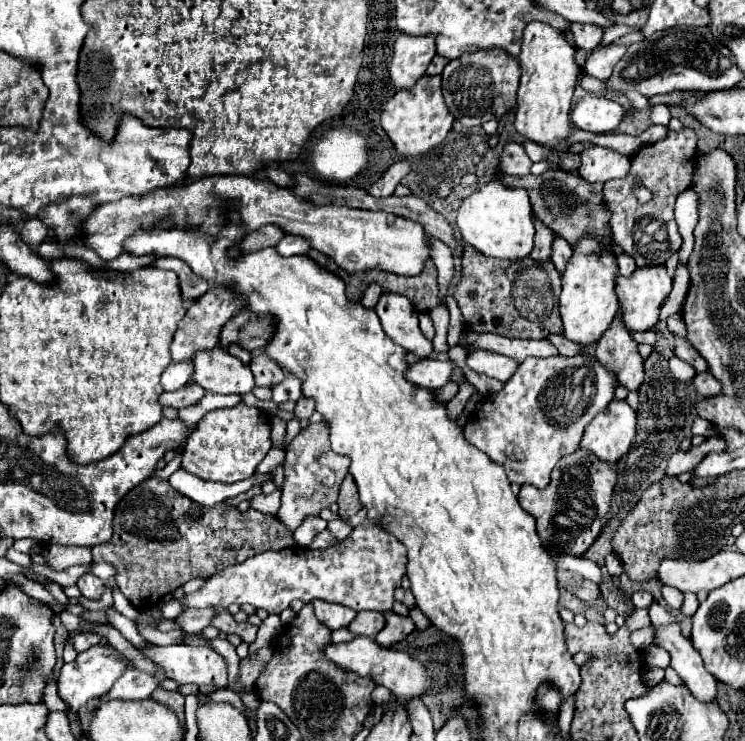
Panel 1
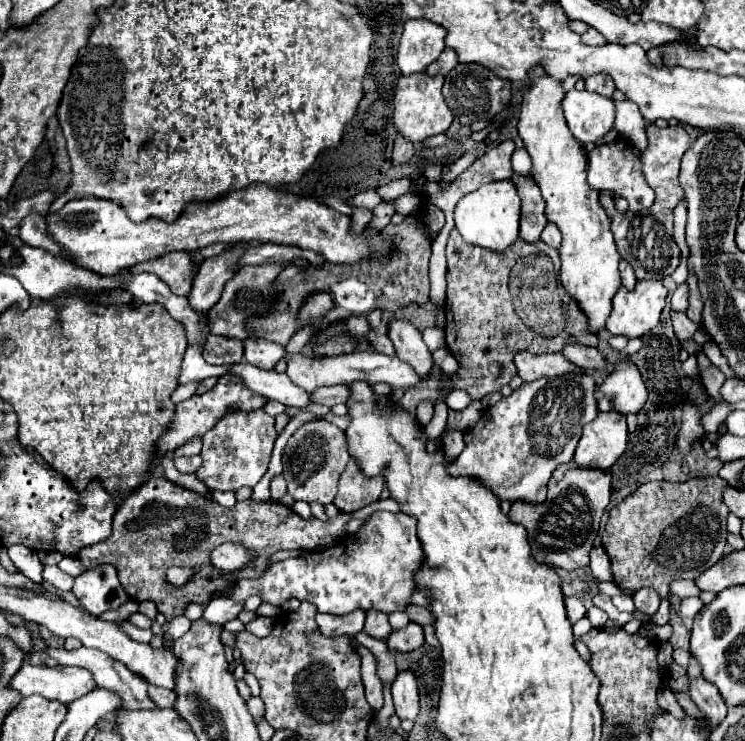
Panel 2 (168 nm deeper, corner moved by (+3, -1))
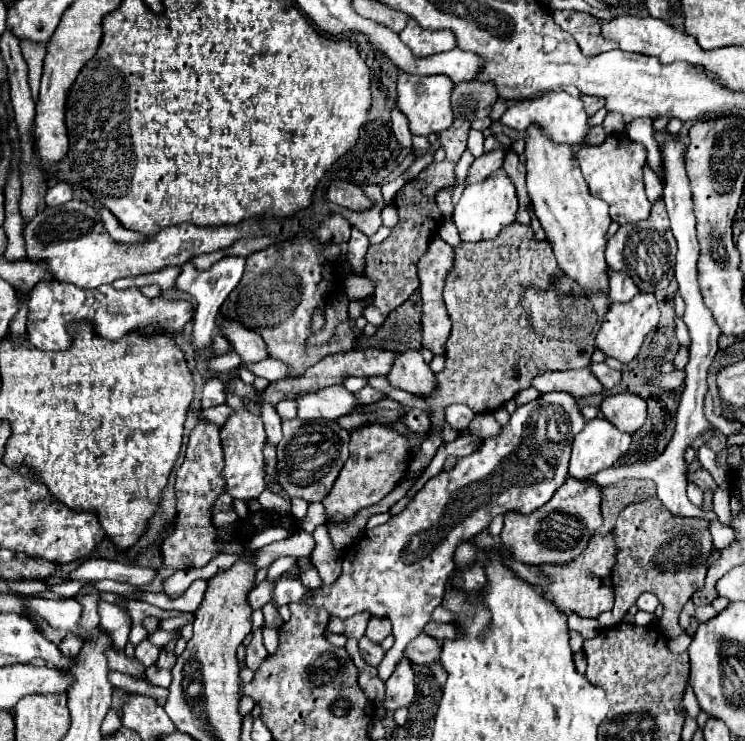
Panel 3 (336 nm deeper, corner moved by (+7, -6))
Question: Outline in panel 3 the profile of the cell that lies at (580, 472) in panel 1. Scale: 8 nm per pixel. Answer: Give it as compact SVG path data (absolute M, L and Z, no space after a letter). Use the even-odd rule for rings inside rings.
M587 483L585 489L573 497L551 497L543 507L539 507L539 511L535 511L535 515L519 515L517 511L509 511L505 515L501 543L521 563L563 565L571 559L577 559L585 551L589 539L595 535L601 523L601 487Z

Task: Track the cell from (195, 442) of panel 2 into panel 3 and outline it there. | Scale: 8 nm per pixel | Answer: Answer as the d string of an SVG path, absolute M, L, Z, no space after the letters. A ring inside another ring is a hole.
M215 405L215 407L203 409L201 411L201 417L203 417L205 423L215 423L217 427L221 427L227 421L229 413L231 413L231 409L227 405Z

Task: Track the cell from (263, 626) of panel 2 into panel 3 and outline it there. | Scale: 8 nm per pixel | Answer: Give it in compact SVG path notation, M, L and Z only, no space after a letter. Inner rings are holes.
M263 627L263 645L265 645L267 653L275 653L275 649L277 649L277 631L275 629Z

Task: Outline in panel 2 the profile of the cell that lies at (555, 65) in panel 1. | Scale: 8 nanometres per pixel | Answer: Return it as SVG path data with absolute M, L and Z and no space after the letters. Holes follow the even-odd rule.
M531 70L531 86L525 90L525 98L519 114L519 136L525 142L525 150L531 156L531 178L539 186L545 200L547 220L561 230L561 282L565 290L579 302L581 310L589 318L591 330L603 330L607 314L611 312L611 298L621 286L619 278L619 252L611 232L611 218L599 202L599 190L587 184L585 164L587 154L583 144L575 140L565 124L561 100L563 88L557 80L545 78L543 70Z

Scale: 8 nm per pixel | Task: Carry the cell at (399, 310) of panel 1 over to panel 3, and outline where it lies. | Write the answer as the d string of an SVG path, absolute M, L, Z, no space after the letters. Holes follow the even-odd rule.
M413 349L397 353L387 379L391 387L409 391L413 395L431 393L435 387L435 373L429 369L421 353Z

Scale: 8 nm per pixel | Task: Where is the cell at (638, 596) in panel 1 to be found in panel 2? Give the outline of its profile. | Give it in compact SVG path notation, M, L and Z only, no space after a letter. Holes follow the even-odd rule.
M641 588L639 592L633 594L633 600L635 600L637 610L647 616L653 616L661 604L661 596L653 588Z

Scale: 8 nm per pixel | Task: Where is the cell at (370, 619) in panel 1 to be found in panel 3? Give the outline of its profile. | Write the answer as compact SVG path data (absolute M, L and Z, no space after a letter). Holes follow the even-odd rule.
M379 617L369 619L365 637L369 637L375 643L381 643L389 633L391 633L391 621L389 619L379 619Z

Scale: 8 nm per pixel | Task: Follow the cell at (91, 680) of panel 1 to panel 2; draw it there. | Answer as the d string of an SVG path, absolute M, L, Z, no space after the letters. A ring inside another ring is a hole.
M25 662L9 686L23 696L41 694L49 700L71 704L73 700L91 692L95 682L89 670L75 666L33 666Z

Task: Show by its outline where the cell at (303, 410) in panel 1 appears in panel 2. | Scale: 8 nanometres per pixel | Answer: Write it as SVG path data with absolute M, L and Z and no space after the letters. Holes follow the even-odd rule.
M337 384L337 386L329 386L323 390L315 390L315 404L325 404L325 406L335 406L339 402L347 402L351 396L349 386L345 384Z

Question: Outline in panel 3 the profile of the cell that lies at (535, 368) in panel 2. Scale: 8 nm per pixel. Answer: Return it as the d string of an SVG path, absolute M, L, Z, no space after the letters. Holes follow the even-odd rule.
M589 369L583 371L545 371L543 375L537 375L531 381L531 387L535 387L541 393L547 391L567 391L575 397L585 397L603 391L603 385L597 381L595 375L591 375Z

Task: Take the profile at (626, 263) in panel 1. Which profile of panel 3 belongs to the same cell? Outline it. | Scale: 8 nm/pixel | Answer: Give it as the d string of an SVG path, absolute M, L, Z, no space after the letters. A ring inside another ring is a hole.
M611 271L609 277L611 277L611 293L609 293L611 301L627 303L627 301L631 301L639 293L637 285L627 275L623 275L619 271Z

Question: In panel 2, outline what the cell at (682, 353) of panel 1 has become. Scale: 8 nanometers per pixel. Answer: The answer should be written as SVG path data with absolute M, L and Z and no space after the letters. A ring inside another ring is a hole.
M711 366L711 370L703 370L703 372L701 372L701 382L703 382L703 386L705 386L707 394L709 394L717 404L719 404L719 402L723 402L723 398L721 398L721 394L719 394L719 388L723 386L725 376L721 374L721 370L719 370L719 368Z

